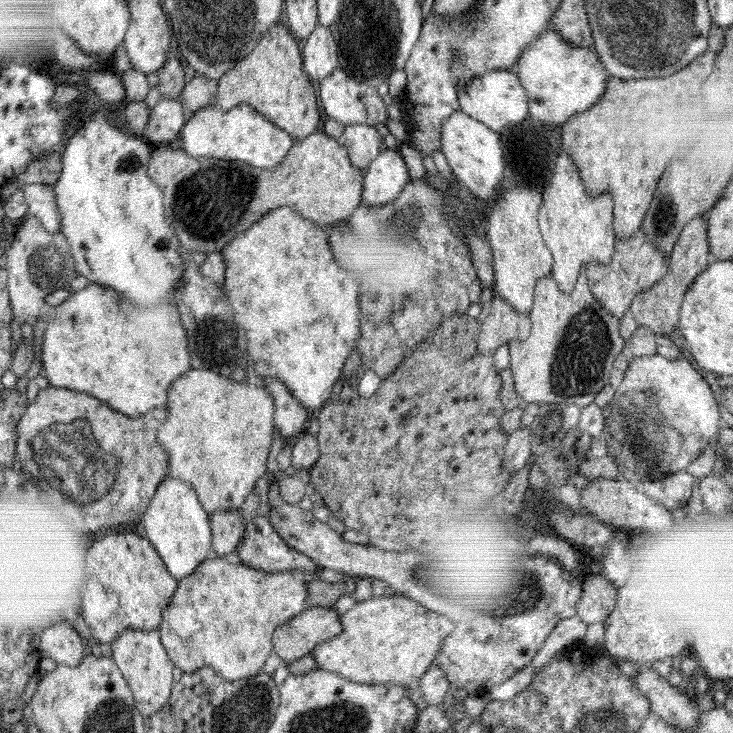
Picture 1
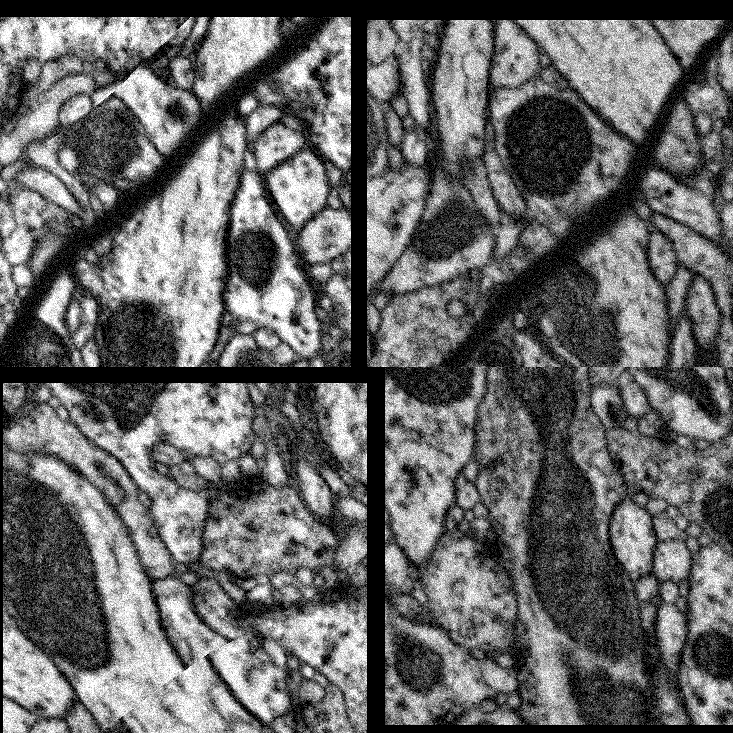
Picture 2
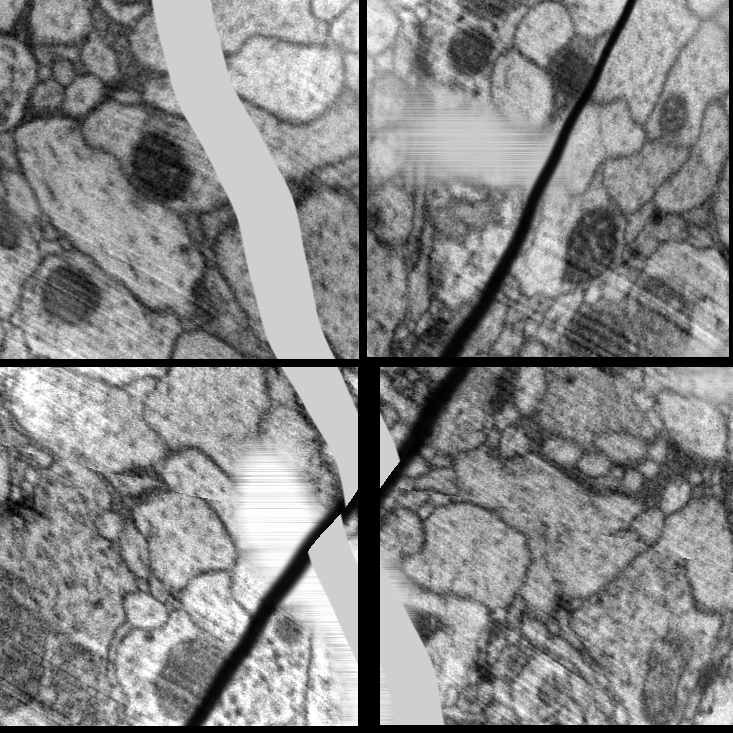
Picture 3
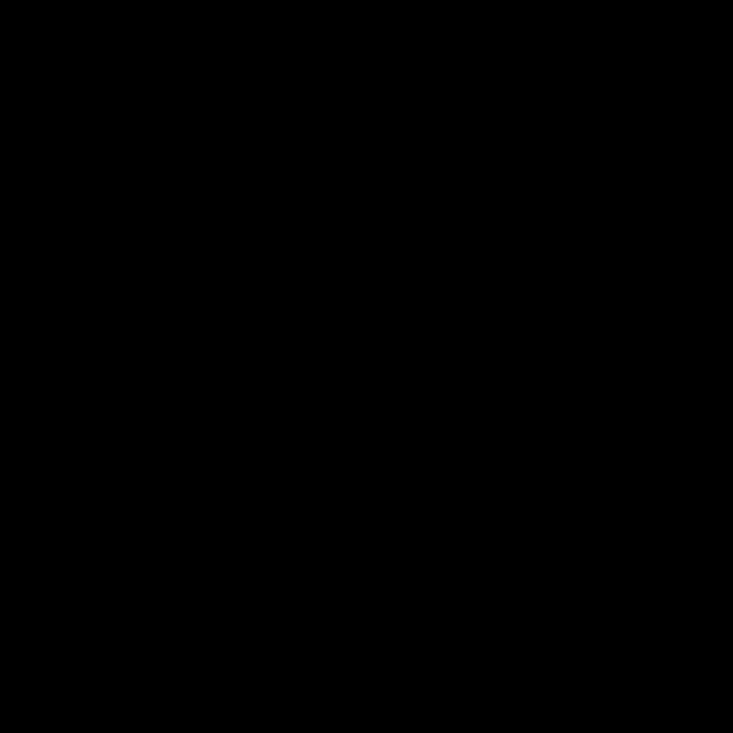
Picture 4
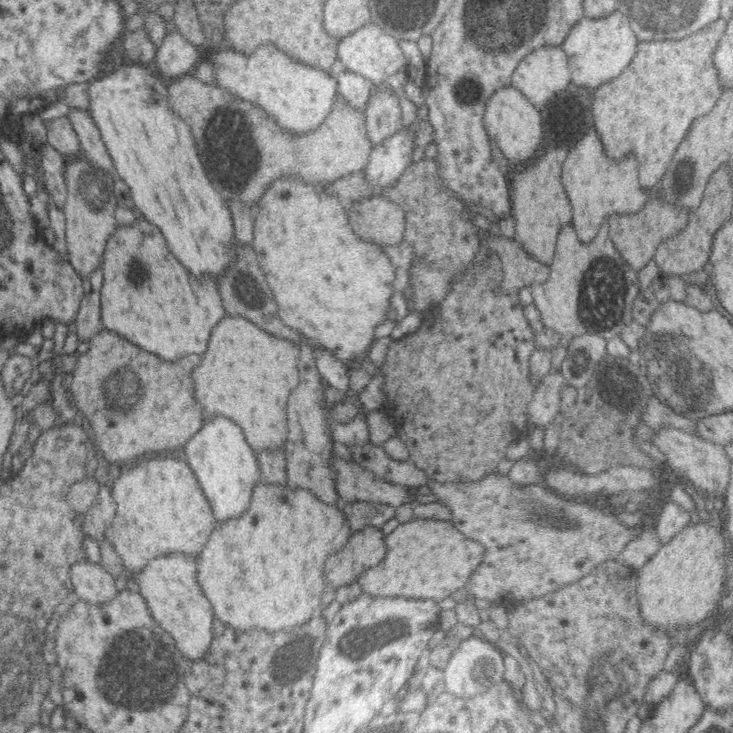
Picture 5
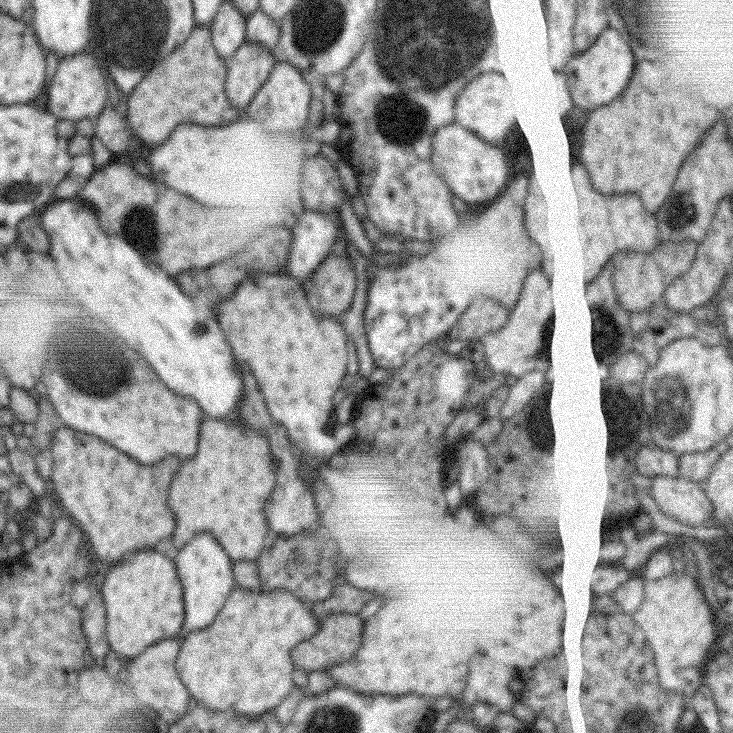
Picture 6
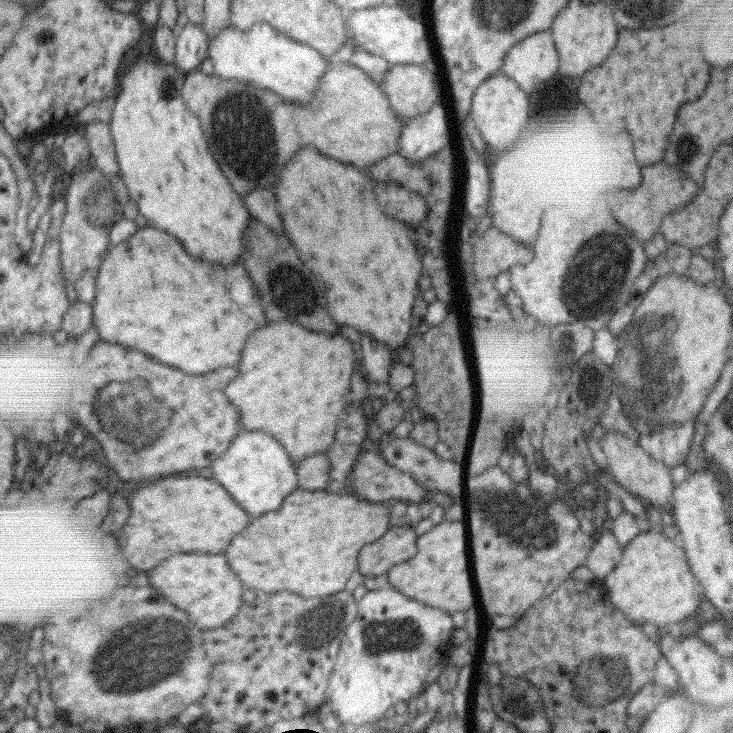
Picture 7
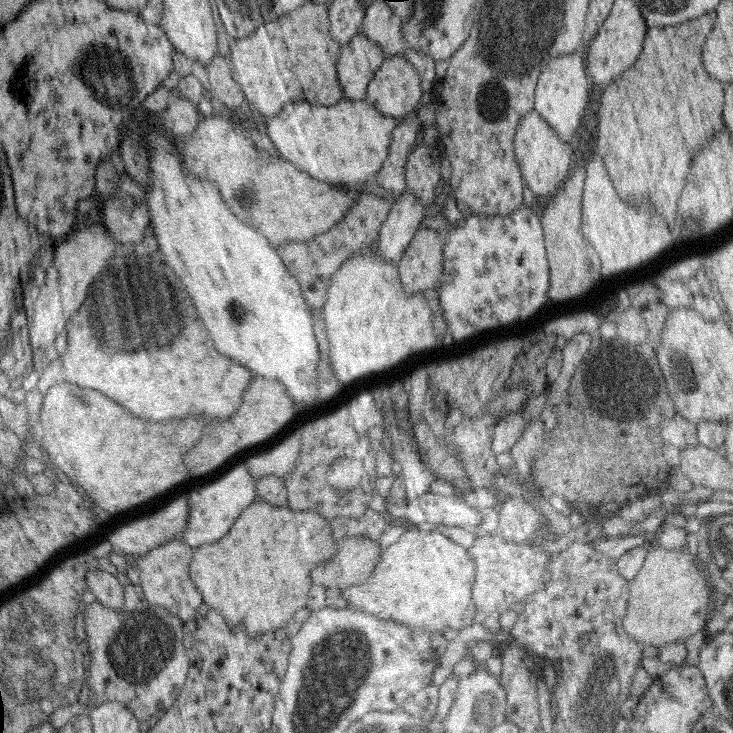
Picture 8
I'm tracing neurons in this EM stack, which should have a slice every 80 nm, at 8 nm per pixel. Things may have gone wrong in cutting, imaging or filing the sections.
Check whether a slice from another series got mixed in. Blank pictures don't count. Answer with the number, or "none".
2

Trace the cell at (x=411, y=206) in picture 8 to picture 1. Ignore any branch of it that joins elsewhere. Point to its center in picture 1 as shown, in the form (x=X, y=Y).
(x=388, y=175)

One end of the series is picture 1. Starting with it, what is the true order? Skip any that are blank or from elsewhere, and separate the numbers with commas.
1, 7, 5, 3, 6, 8

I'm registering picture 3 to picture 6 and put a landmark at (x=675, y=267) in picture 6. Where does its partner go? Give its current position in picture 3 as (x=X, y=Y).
(x=664, y=181)

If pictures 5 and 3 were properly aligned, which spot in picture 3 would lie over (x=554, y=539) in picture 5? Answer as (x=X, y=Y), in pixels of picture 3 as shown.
(x=558, y=509)

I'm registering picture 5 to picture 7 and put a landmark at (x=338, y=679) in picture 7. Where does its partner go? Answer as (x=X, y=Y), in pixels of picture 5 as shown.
(x=317, y=707)

